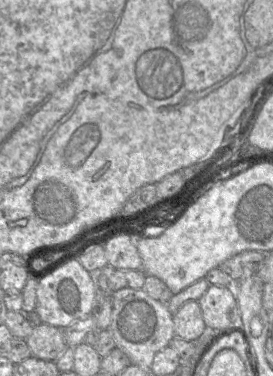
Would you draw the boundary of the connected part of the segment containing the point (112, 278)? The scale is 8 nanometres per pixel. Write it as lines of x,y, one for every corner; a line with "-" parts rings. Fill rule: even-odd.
110,265
89,273
95,286
95,301
91,315
98,329
108,329
111,323
112,294
123,288
142,289
146,273
142,269
126,270

